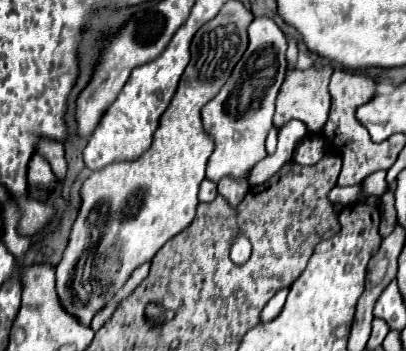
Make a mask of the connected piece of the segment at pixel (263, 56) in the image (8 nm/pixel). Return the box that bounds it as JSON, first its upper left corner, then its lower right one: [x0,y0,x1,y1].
[201,18,287,182]

